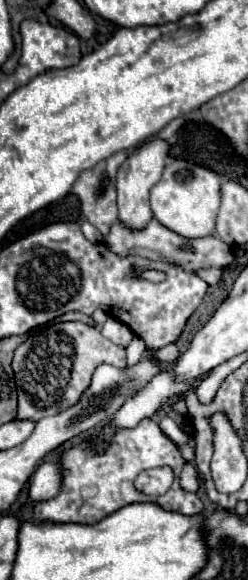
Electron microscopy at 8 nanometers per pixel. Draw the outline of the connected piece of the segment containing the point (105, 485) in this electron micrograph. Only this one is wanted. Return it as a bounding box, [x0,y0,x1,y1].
[33,418,203,524]

